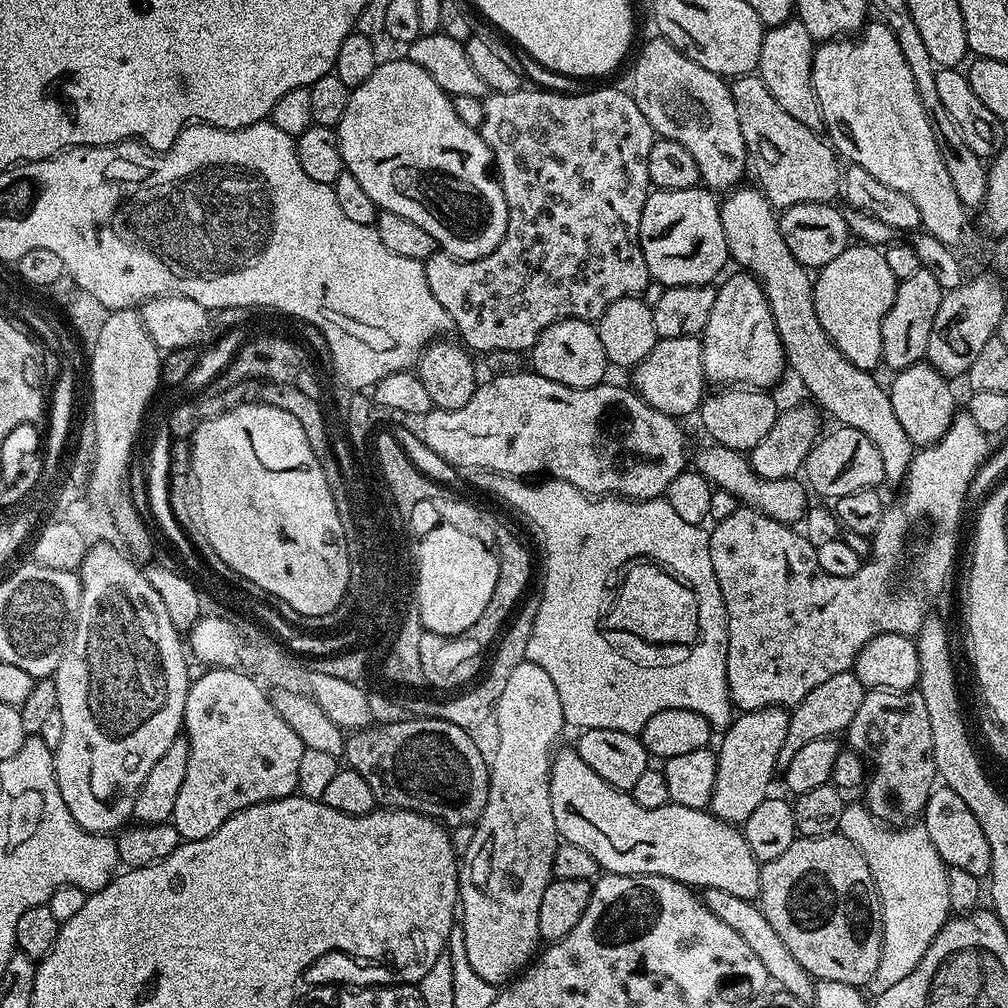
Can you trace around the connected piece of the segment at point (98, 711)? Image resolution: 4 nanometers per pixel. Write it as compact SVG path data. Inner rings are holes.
M93 543L80 563L82 602L76 629L54 674L58 690L56 710L62 714L62 746L54 749L58 790L62 790L66 810L74 814L74 822L82 830L101 834L115 833L133 819L136 795L146 774L181 735L190 683L189 657L182 634L170 622L170 613L158 590L150 586L147 575L139 572L140 568L119 550Z

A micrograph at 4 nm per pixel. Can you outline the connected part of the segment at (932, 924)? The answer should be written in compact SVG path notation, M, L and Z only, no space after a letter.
M860 802L845 803L839 835L847 838L864 855L876 883L876 892L880 896L880 913L884 915L882 954L878 958L878 970L874 970L874 974L868 979L866 985L867 991L873 997L877 997L886 994L890 986L902 982L902 978L906 978L906 974L910 974L910 970L918 966L922 954L926 954L930 942L934 942L938 930L942 930L942 926L950 918L949 867L938 854L938 850L934 850L934 842L930 842L930 834L926 834L922 826L885 826L872 815L867 806Z

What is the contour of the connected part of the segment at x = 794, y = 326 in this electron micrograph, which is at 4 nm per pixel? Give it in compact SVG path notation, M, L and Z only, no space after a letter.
M736 186L731 189L727 193L728 196L726 198L723 197L719 201L720 208L720 216L722 222L722 228L725 230L726 242L728 243L728 255L731 257L733 261L737 260L740 263L739 267L748 272L749 275L755 277L757 281L759 281L760 286L764 292L764 296L767 298L768 305L771 308L772 317L775 320L775 328L778 330L779 340L783 344L785 363L787 367L798 376L799 380L802 382L803 386L810 392L811 396L817 401L814 401L821 409L825 408L826 411L829 412L830 415L836 419L836 422L839 422L845 428L853 428L854 430L862 430L862 434L866 434L866 438L870 438L870 442L874 442L875 448L878 450L878 454L882 454L882 468L884 470L884 478L885 481L890 485L896 484L895 486L903 485L904 479L906 478L906 474L910 470L910 462L912 461L914 455L914 445L912 440L906 434L906 430L902 430L902 422L898 422L897 416L894 415L894 406L890 402L890 398L888 397L889 389L887 387L884 388L879 384L878 381L875 380L873 373L869 371L867 368L859 368L858 366L854 366L854 362L850 362L849 360L841 354L838 350L838 346L834 346L834 342L828 337L825 332L825 328L818 320L817 310L814 306L813 302L813 292L812 289L814 287L813 279L809 274L809 271L802 267L799 262L794 258L794 254L790 254L790 249L786 247L786 241L782 239L782 234L780 233L780 221L778 219L777 213L774 211L772 204L769 200L766 199L763 192L760 191L759 187L751 186L752 188L740 188L744 186Z

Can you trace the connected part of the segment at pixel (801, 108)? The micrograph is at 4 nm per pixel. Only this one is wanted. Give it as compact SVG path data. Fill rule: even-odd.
M793 18L765 31L762 38L762 54L758 75L763 80L766 90L774 94L774 102L786 110L786 114L798 118L802 126L817 130L824 128L824 119L818 106L816 91L812 85L812 53L814 41L802 26L799 19Z

